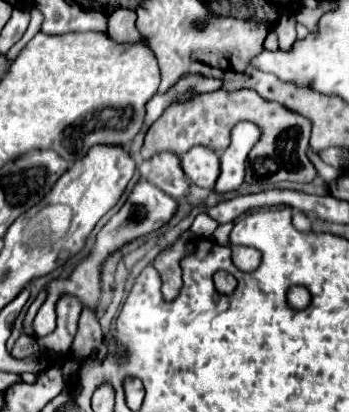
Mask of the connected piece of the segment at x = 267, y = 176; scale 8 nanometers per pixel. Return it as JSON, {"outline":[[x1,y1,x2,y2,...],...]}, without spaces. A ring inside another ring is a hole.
{"outline":[[215,90,209,94,199,94,189,98,183,104,175,104,149,128,145,136,145,144,141,148,141,158,147,160,153,152,161,152,161,148,169,148,175,152,177,148,187,148,187,144,205,144,215,148,217,152,225,150,231,142,231,128,237,120,253,120,261,124,261,140,253,148,247,160,247,176,245,182,249,184,277,184,283,180,293,182,311,182,317,178,317,170,307,158,309,136,311,136,311,120,293,112,277,102,269,102,261,98,253,90],[183,120,183,128,181,128]]}

